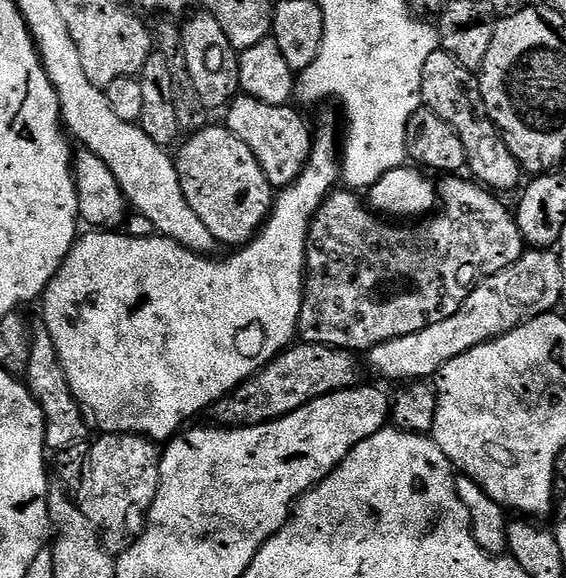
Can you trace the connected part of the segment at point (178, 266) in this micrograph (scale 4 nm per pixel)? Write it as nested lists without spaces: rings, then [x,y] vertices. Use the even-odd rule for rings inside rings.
[[[327,128],[317,132],[314,137],[313,150],[308,158],[308,165],[303,174],[288,184],[286,188],[276,193],[273,210],[265,221],[260,233],[253,237],[248,244],[238,247],[226,260],[213,261],[208,255],[192,252],[179,246],[166,236],[130,236],[117,230],[89,230],[73,244],[67,254],[63,266],[57,272],[57,277],[45,289],[43,303],[45,313],[43,319],[51,334],[51,342],[55,342],[55,350],[59,350],[59,362],[63,362],[63,374],[67,374],[67,382],[71,386],[71,394],[81,403],[82,408],[91,417],[92,423],[101,427],[102,433],[133,432],[137,436],[146,437],[154,442],[168,442],[178,435],[190,423],[192,416],[201,411],[212,409],[219,398],[223,398],[238,384],[251,378],[263,366],[267,366],[277,355],[294,343],[298,335],[297,323],[301,320],[301,303],[305,297],[306,242],[313,216],[319,206],[334,189],[337,180],[340,181],[340,151],[339,142]]]

